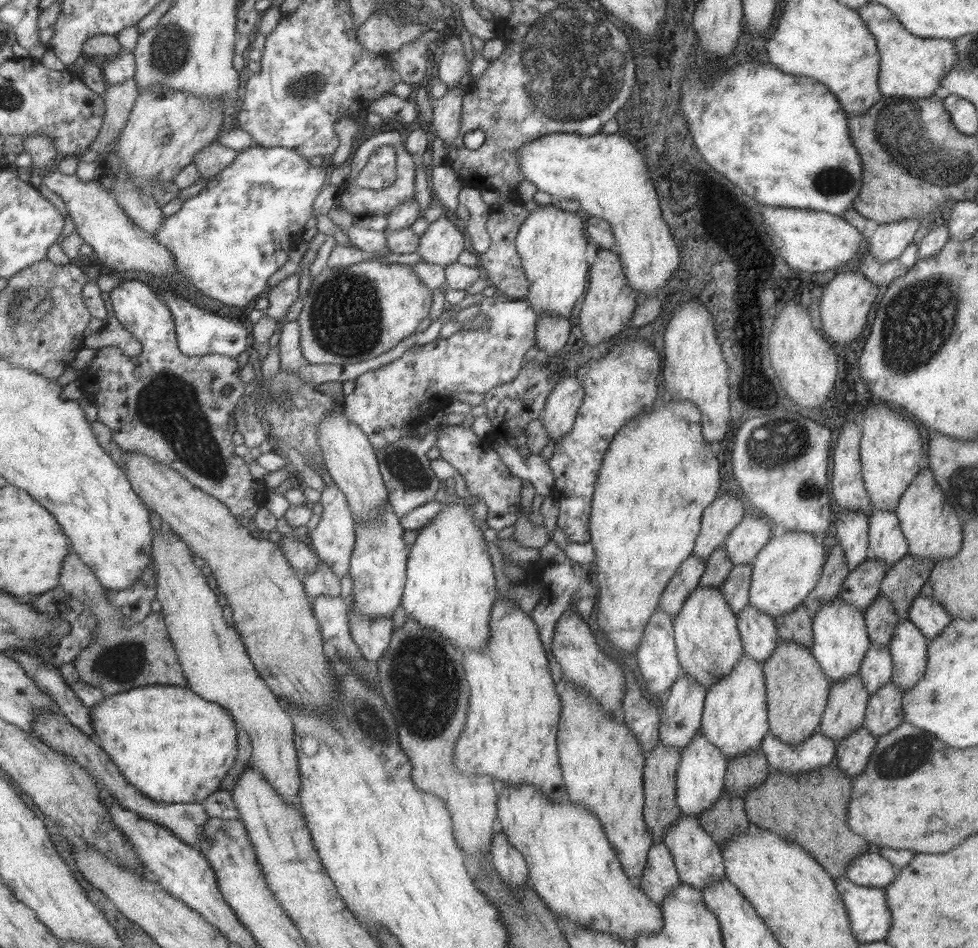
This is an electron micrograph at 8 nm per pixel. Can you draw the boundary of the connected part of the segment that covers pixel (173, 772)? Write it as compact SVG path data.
M151 685L110 695L104 694L104 697L92 706L89 716L92 719L92 739L119 769L123 778L151 800L166 803L200 803L209 794L219 790L219 783L235 760L235 735L238 725L228 712L221 710L221 706L205 702L189 688Z

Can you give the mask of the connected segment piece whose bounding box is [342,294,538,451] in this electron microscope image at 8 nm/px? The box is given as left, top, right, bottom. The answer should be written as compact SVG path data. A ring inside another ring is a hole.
M497 294L463 307L465 307L465 323L460 324L459 330L455 333L447 338L437 337L418 347L409 347L399 358L389 364L360 374L356 378L353 391L343 396L344 417L360 428L374 451L398 442L401 437L408 435L415 426L419 427L436 411L443 410L453 400L454 392L484 394L492 388L511 382L519 372L524 370L523 354L536 344L534 330L538 317L528 302ZM476 314L484 314L488 318L486 327L466 327Z

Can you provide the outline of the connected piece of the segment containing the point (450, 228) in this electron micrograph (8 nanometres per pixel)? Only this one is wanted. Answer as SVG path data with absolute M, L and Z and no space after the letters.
M443 213L432 220L423 234L418 235L416 253L429 264L447 266L457 261L465 248L462 225L452 214Z

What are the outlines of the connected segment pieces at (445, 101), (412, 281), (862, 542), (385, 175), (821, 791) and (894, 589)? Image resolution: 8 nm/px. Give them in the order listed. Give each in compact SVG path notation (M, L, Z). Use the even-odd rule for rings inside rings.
M458 83L446 90L438 99L429 97L432 110L430 127L433 127L436 137L444 143L450 143L458 136L462 95L463 92L459 89Z
M369 259L344 267L325 266L312 278L296 318L299 325L300 351L308 364L355 364L379 356L393 348L400 340L416 332L417 324L428 316L430 290L416 277L409 265L382 264Z
M841 509L833 514L836 542L842 548L849 570L869 558L868 516L859 511Z
M391 145L378 146L356 175L354 183L365 189L387 188L396 179L396 154Z
M834 762L806 773L784 773L770 767L765 780L748 788L743 796L749 824L770 830L806 850L831 878L844 876L845 867L857 854L865 852L867 842L853 834L845 824L851 778Z
M907 553L886 569L879 585L880 594L893 603L899 620L906 620L909 605L920 594L933 566L933 561L919 560Z

